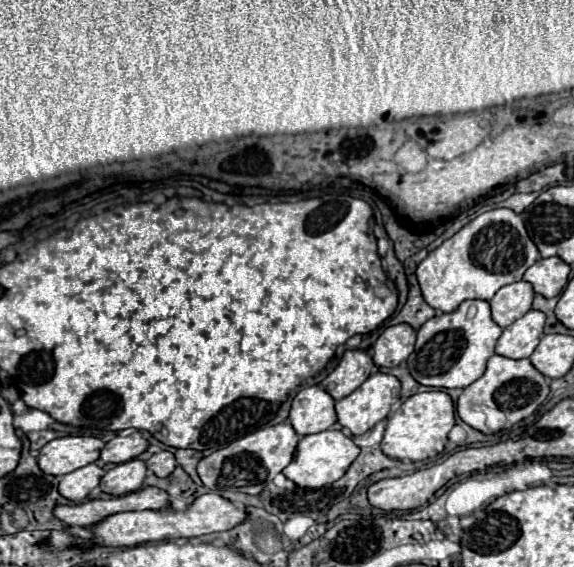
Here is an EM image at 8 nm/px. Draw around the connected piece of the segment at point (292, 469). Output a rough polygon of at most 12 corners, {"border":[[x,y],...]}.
{"border":[[341,431],[305,435],[283,469],[299,487],[335,483],[361,449]]}

